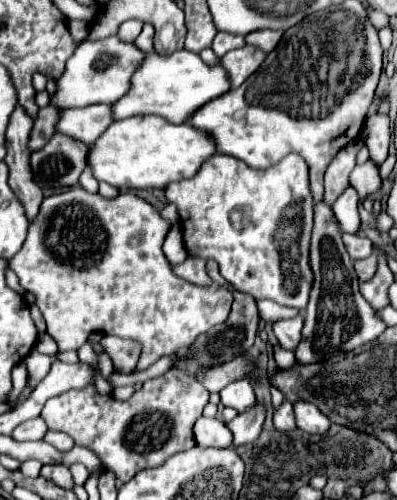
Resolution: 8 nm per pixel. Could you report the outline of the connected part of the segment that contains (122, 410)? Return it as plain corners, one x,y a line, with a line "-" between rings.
169,370
163,376
151,378
129,400
115,400
113,396
101,396
95,384
81,390
67,390
55,398
49,398
41,418
49,430
69,434
75,444
91,448
103,462
105,470
111,470
121,482
129,482
137,472
155,468
169,456
195,446
193,424
201,416
209,392
185,370

